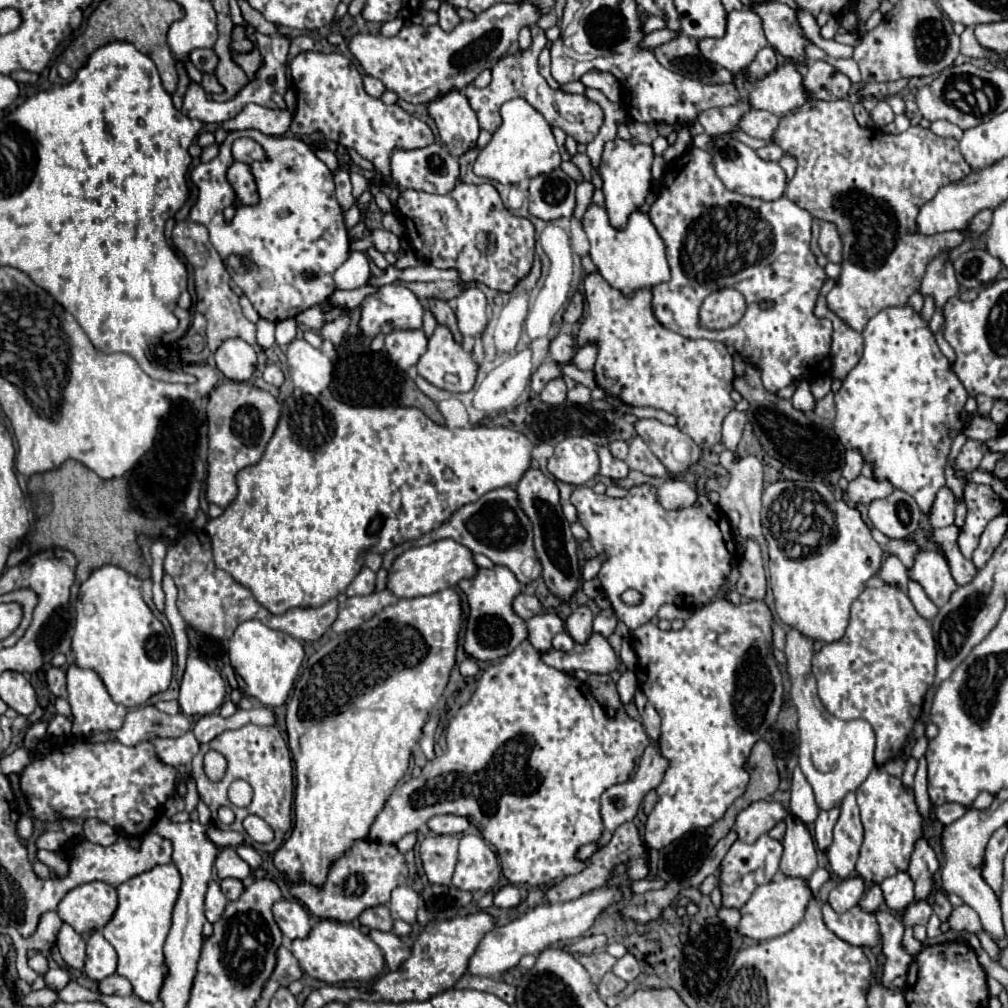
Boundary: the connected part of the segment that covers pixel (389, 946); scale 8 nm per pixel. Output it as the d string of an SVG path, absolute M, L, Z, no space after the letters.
M370 931L370 939L382 949L384 959L388 969L398 969L398 965L402 965L402 961L406 961L406 957L410 957L410 949L408 945L396 937L392 931L390 933L382 933L382 931Z

